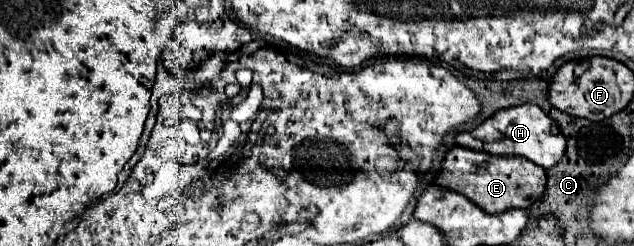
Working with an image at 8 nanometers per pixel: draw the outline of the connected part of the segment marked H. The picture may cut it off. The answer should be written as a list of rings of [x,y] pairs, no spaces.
[[[521,104],[507,110],[499,110],[485,122],[481,122],[475,130],[461,132],[457,136],[457,144],[471,150],[485,150],[489,154],[525,156],[527,160],[543,166],[545,170],[561,162],[567,150],[567,140],[559,130],[559,124],[551,116],[547,116],[537,104]]]

